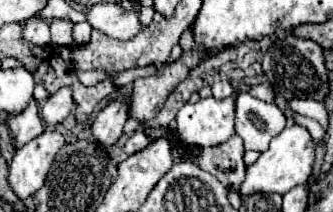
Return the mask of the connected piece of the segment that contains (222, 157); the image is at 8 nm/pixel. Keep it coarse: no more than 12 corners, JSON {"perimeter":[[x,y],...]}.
{"perimeter":[[243,140],[203,148],[197,164],[225,186],[245,178]]}

